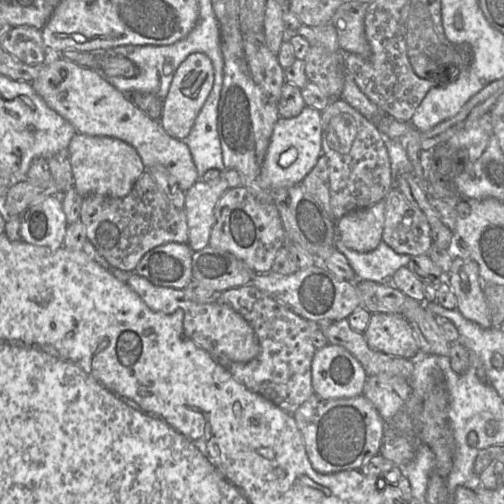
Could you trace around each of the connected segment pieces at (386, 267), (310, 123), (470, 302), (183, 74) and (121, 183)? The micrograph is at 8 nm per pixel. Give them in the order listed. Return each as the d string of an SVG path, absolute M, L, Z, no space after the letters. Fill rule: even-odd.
M338 237L335 247L345 255L359 280L386 282L399 268L407 266L412 258L408 254L396 253L383 241L374 250L366 253L347 248Z
M306 105L296 117L280 117L274 125L261 166L260 186L264 190L273 191L300 185L305 176L316 165L321 154L321 112L319 110Z
M455 256L449 272L445 275L457 298L457 310L464 318L482 328L492 328L488 305L483 292L483 285L478 265L469 258Z
M192 53L179 65L173 76L167 96L163 100L162 114L159 119L168 135L179 140L183 140L188 136L212 89L213 82L214 68L206 54Z
M76 133L67 147L74 189L82 197L89 195L122 198L127 196L138 178L146 171L137 151L128 143L106 136Z

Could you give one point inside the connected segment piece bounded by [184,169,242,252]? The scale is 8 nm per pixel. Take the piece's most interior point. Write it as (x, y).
(200, 200)

